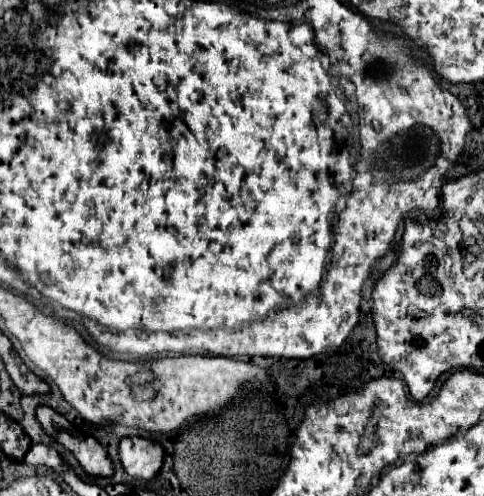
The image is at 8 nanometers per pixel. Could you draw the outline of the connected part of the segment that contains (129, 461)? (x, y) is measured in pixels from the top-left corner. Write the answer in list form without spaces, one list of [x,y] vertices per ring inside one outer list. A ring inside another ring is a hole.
[[[128,436],[120,442],[120,460],[124,470],[142,480],[152,480],[164,462],[164,448],[158,442],[140,438],[140,436]]]

